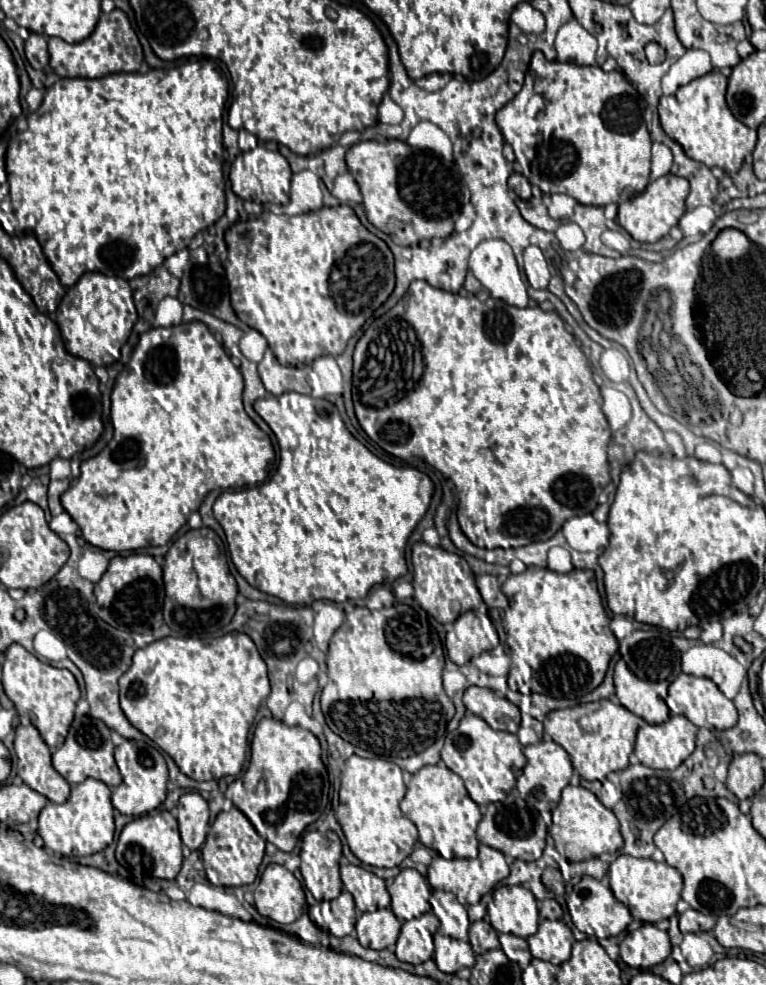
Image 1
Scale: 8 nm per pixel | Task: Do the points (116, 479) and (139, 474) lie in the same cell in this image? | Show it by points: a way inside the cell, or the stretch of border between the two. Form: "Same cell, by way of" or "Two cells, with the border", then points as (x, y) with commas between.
Same cell, by way of (127, 477)

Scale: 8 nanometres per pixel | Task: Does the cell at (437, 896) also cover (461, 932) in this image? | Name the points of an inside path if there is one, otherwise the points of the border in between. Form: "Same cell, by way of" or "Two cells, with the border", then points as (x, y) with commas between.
Same cell, by way of (443, 898), (464, 922)

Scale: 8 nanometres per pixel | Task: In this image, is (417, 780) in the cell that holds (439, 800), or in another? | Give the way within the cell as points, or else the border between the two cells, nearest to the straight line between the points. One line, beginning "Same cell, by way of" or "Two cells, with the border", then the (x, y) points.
Same cell, by way of (428, 790)

